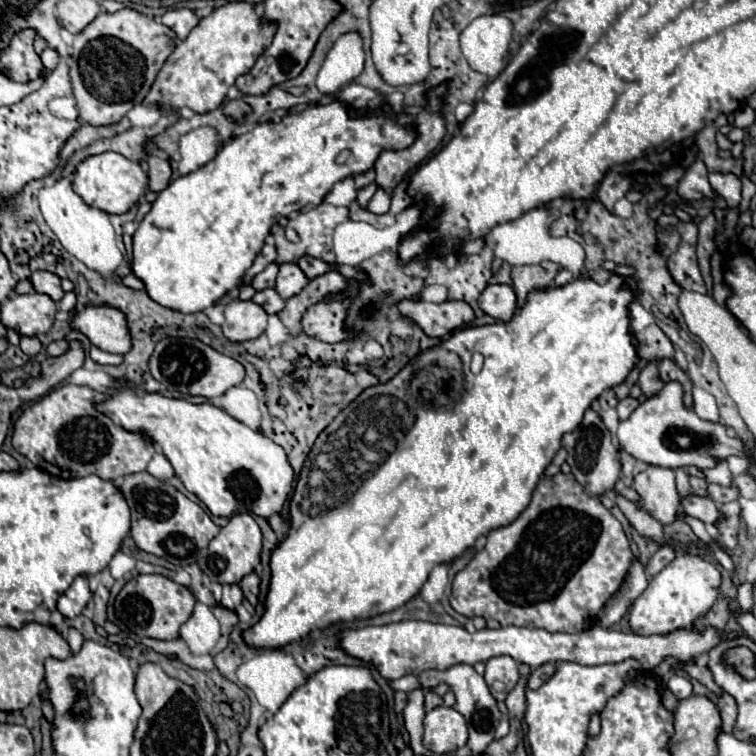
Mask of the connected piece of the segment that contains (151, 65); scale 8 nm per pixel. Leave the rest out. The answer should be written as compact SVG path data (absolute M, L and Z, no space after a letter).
M130 8L118 10L114 14L102 12L94 22L90 22L80 34L74 36L74 44L72 44L74 66L70 68L70 78L72 78L74 96L78 102L80 120L92 126L106 126L106 124L118 122L132 106L140 104L146 98L162 64L174 52L174 48L176 48L174 32L164 24L158 24Z

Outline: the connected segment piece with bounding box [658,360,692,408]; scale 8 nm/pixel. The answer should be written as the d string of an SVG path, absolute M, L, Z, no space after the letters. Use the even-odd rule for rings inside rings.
M660 360L658 362L658 370L660 370L660 378L662 382L670 382L670 380L678 380L684 388L684 404L686 408L692 408L692 382L688 378L686 372L682 372L674 360Z

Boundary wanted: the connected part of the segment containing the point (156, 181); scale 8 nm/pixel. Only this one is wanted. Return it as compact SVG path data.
M150 156L146 162L148 162L148 174L150 174L148 188L152 192L162 192L168 186L168 180L172 176L170 162L162 160L162 158L156 158L156 156Z

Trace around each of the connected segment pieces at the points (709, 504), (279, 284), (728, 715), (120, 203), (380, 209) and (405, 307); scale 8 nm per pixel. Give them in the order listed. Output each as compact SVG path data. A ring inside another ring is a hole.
M702 496L684 498L682 508L688 516L694 516L694 518L702 520L704 524L716 524L716 522L724 520L722 512L716 508L716 504L710 498L702 498Z
M282 264L278 278L276 278L276 292L288 300L290 296L296 296L302 292L302 288L308 284L308 278L298 268L298 264Z
M724 694L718 702L718 708L722 712L722 726L732 728L736 722L736 702L728 694Z
M102 152L84 158L74 172L72 188L74 192L92 208L98 208L106 214L124 214L128 212L144 194L148 184L148 174L142 164L124 158L118 152Z
M378 188L378 192L372 196L368 210L374 214L386 214L390 210L390 194L384 192L382 188Z
M402 300L398 302L400 312L412 318L430 338L444 338L446 334L458 330L474 320L474 312L466 302L446 300L442 304L432 304L426 300Z

